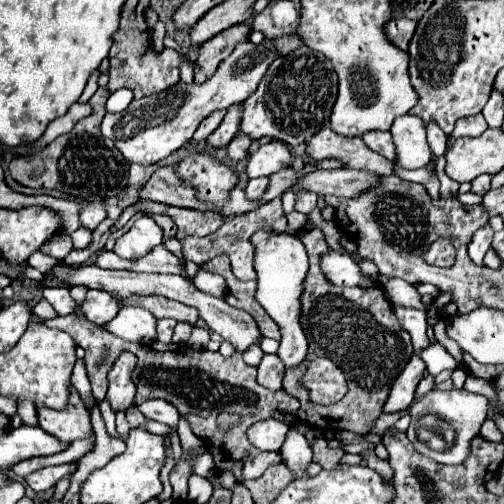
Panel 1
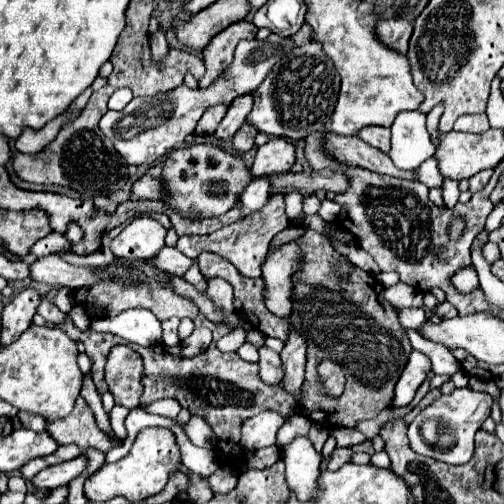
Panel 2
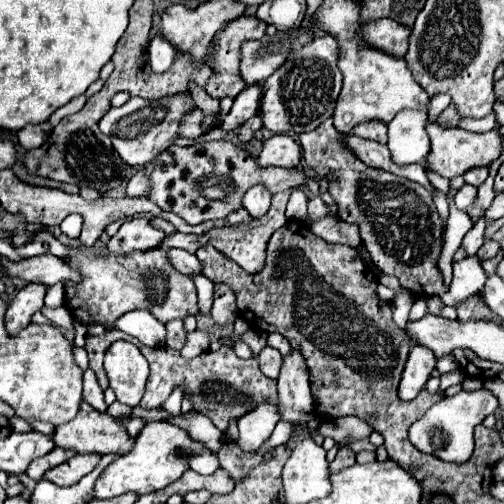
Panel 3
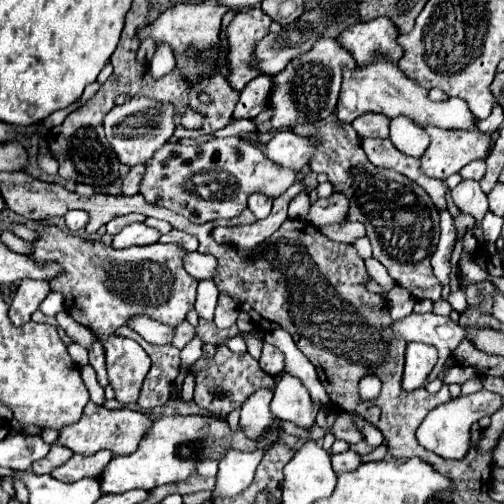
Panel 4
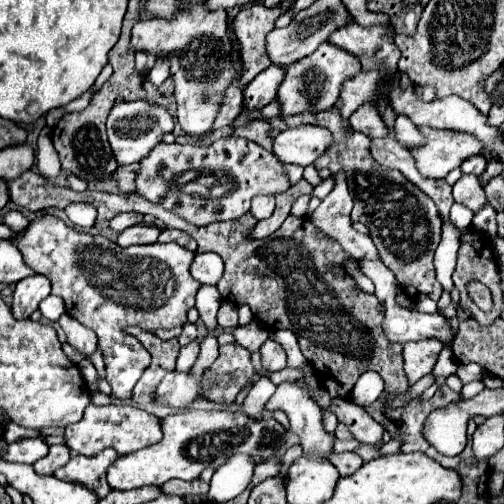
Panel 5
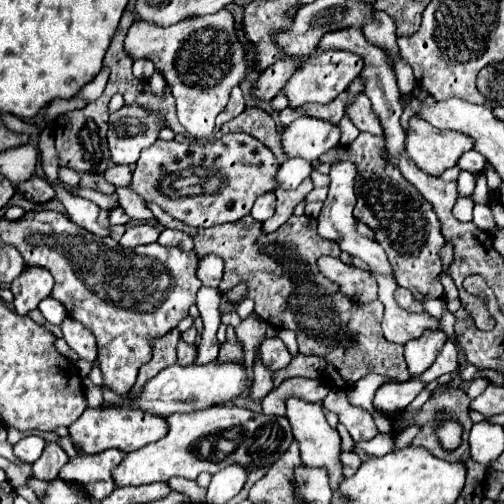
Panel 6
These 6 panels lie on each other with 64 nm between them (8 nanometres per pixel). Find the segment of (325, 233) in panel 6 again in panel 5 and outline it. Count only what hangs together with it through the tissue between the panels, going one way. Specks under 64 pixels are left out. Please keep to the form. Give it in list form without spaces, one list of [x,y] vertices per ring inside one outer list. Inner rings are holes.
[[[338,172],[332,178],[336,178],[336,186],[321,200],[320,206],[308,218],[316,224],[320,232],[336,240],[344,248],[344,252],[350,254],[354,260],[380,260],[378,248],[374,246],[372,238],[352,228],[350,212],[354,200],[348,190],[346,172]]]

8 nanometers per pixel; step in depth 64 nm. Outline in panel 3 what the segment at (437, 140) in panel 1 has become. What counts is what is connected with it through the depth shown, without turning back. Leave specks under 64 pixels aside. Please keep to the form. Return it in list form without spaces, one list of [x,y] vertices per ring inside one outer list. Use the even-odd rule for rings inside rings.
[[[434,94],[432,100],[430,100],[430,114],[428,114],[428,120],[434,122],[436,114],[438,114],[440,110],[444,110],[448,104],[450,104],[450,96],[448,96],[448,94]]]

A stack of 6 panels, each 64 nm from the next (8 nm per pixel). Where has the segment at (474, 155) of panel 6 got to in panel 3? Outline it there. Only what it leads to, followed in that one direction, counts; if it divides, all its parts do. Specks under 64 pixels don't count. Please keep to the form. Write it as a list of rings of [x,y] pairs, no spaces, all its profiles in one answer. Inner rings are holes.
[[[480,166],[480,168],[470,168],[466,174],[464,174],[464,180],[466,184],[472,184],[472,186],[480,186],[488,176],[488,168],[486,166]]]

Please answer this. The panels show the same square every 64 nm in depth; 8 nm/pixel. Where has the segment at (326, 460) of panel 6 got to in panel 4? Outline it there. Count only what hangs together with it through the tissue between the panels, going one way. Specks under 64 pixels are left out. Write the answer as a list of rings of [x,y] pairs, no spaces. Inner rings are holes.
[[[284,372],[280,382],[276,384],[270,412],[280,420],[290,420],[300,428],[310,430],[312,426],[316,426],[318,408],[316,404],[312,404],[304,384],[296,376]]]

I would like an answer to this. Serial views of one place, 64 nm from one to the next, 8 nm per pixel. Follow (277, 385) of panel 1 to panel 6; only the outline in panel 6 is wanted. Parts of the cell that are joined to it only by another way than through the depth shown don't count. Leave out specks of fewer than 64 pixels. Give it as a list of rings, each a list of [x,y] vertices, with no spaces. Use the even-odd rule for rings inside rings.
[[[266,338],[262,342],[260,354],[266,368],[286,368],[292,360],[292,354],[280,338]]]

